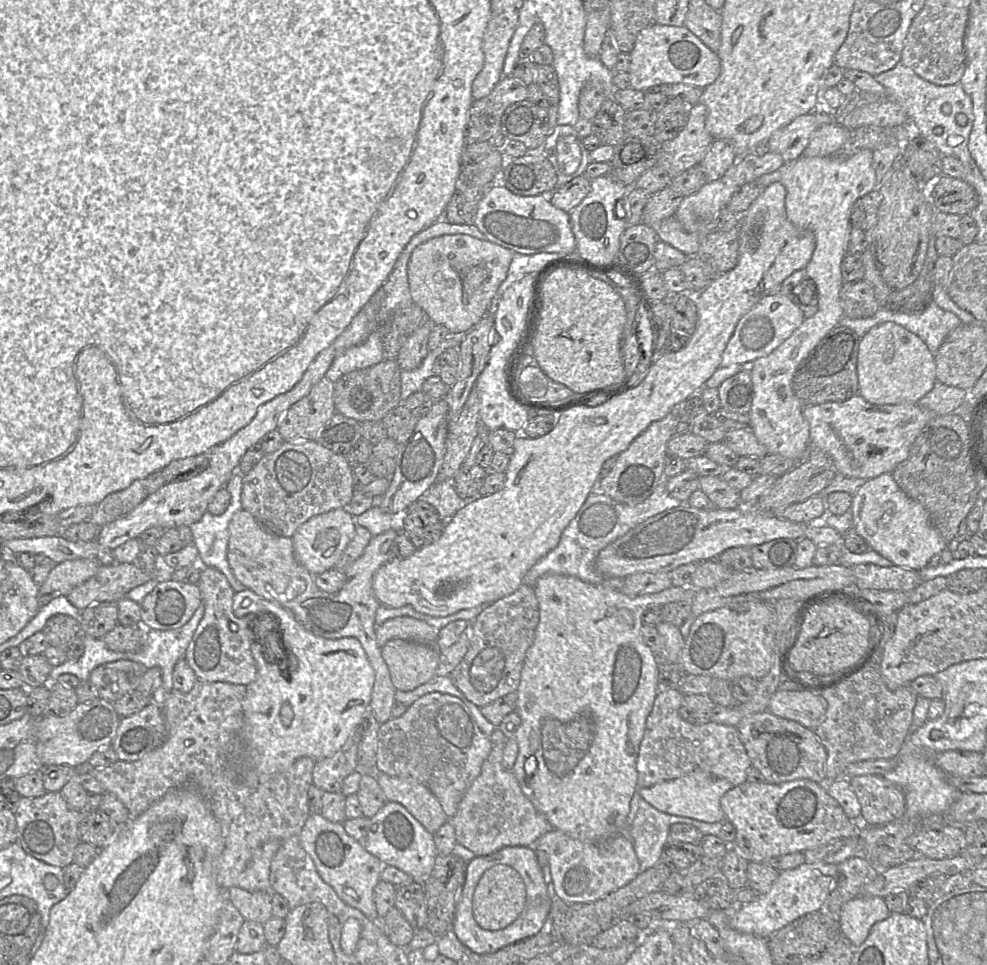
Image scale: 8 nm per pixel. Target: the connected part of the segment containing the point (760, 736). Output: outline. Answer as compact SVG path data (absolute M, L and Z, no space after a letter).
M769 710L742 718L736 728L751 766L758 769L766 782L779 784L808 779L819 784L827 783L825 774L827 752L815 734L815 730L796 721L778 717Z

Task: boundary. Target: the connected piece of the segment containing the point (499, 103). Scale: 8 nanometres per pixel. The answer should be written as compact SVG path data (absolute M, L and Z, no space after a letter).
M513 75L502 76L493 90L485 97L473 100L469 109L469 118L466 129L466 144L483 141L500 141L503 145L507 138L501 135L501 118L505 110L515 102L527 99L527 86Z

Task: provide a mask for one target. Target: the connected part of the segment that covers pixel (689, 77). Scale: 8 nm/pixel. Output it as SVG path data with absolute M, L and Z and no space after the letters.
M653 24L642 29L630 54L631 88L648 91L659 85L687 84L705 88L719 76L721 63L718 55L696 35L683 26Z

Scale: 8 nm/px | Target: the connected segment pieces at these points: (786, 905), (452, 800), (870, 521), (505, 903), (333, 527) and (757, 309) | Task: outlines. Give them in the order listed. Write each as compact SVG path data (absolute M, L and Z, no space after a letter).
M824 861L804 863L796 868L783 870L768 892L759 894L750 903L725 910L728 915L728 925L739 932L768 939L777 930L796 919L824 909L826 900L835 889L838 879L838 865Z
M432 692L415 700L401 716L392 717L380 725L377 734L376 768L379 773L409 778L425 785L437 798L447 817L451 818L455 815L464 793L479 776L492 745L491 739L480 730L462 700L447 693Z
M883 473L867 480L860 486L853 494L851 512L853 527L857 533L867 541L872 550L890 560L894 565L919 571L928 566L930 559L934 555L948 547L948 543L931 525L926 509L900 489L892 473Z
M498 864L486 870L473 894L472 910L484 930L497 931L512 924L526 907L526 887L521 875L511 866Z
M343 508L315 516L302 524L291 537L297 562L314 577L334 569L355 535L355 517Z
M771 294L762 298L738 321L722 354L721 367L732 364L750 366L756 359L769 355L805 319L801 309L788 297L781 294Z

